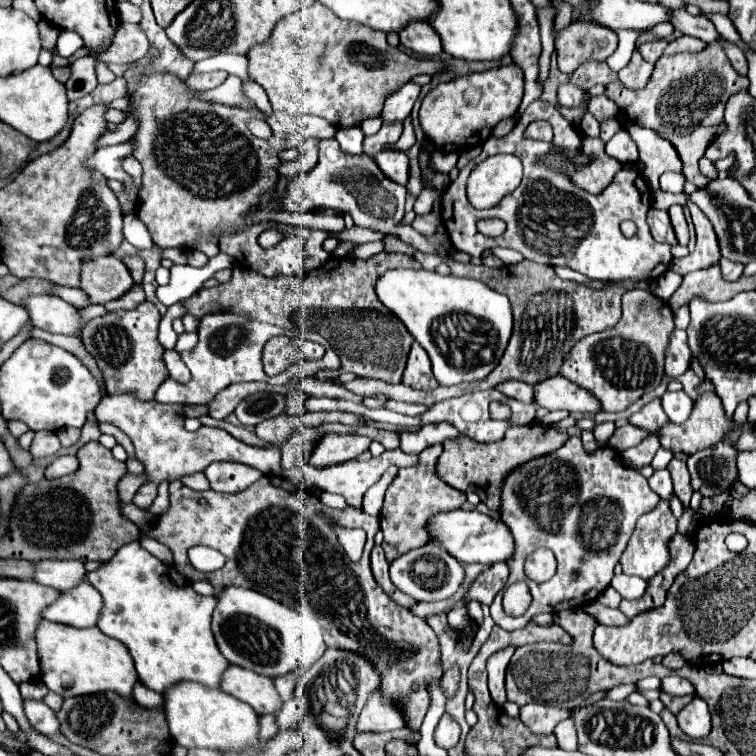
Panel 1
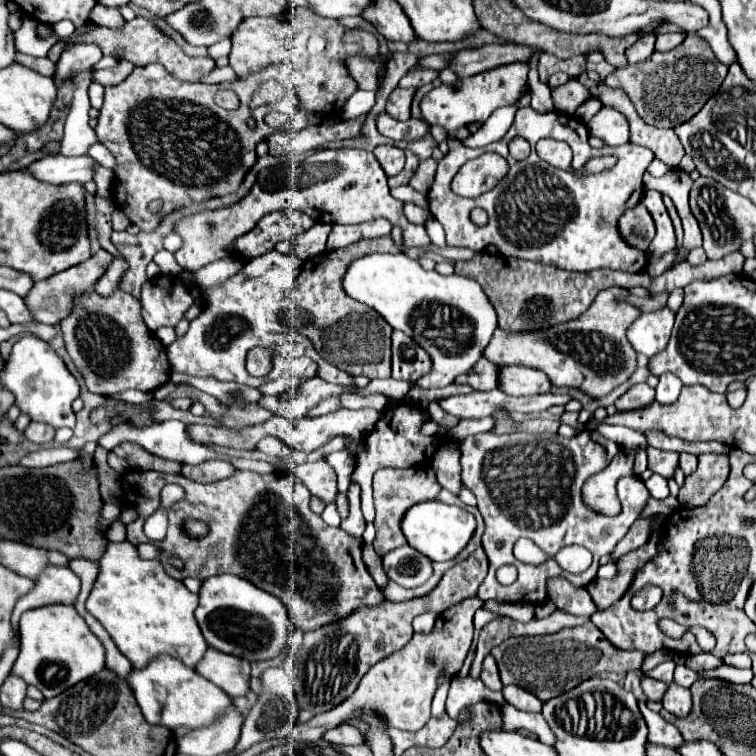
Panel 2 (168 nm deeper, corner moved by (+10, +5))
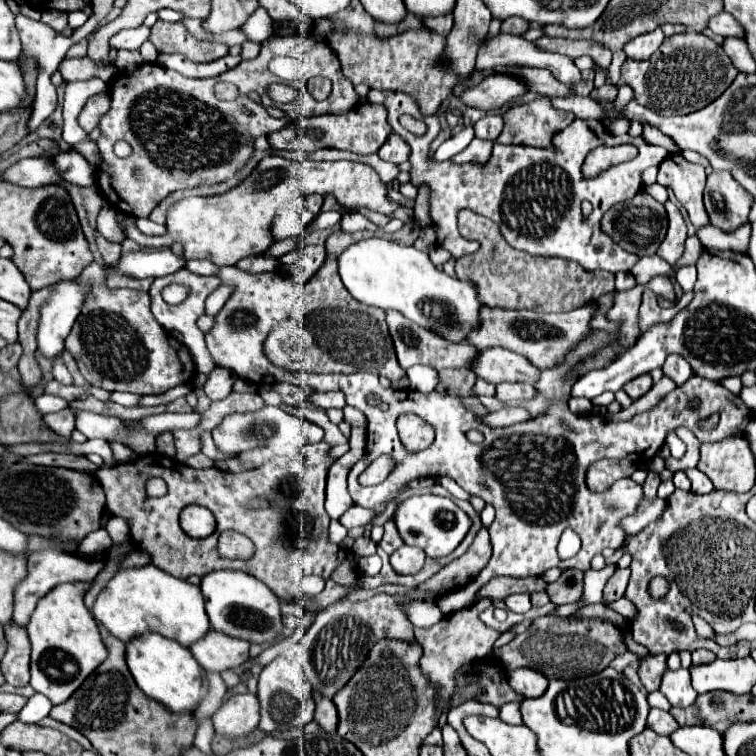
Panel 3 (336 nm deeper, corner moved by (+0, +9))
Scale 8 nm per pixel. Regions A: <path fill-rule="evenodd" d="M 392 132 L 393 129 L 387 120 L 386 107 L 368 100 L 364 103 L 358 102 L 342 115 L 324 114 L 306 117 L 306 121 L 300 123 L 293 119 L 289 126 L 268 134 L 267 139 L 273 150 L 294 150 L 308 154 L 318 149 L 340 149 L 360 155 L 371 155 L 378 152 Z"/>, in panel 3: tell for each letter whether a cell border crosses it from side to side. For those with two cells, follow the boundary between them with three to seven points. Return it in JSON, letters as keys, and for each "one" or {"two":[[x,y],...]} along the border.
{"A":"one"}

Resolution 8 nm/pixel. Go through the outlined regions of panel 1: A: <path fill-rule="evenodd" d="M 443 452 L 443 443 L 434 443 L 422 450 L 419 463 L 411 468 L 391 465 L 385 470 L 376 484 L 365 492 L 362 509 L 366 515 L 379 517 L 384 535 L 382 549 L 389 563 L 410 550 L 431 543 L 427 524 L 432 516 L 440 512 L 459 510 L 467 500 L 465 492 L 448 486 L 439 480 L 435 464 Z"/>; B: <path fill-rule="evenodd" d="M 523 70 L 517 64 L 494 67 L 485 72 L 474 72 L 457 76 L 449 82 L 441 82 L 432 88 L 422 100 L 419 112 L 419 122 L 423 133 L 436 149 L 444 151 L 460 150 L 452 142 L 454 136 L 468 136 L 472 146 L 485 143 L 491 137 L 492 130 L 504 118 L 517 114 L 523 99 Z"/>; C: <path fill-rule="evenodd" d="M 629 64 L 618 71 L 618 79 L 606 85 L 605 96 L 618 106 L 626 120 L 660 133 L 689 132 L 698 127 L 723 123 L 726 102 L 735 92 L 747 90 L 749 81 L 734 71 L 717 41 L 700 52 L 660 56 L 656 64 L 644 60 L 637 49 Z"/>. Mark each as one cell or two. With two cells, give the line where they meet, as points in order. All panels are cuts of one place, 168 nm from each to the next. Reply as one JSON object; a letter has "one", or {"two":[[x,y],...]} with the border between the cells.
{"A":{"two":[[399,467],[397,474],[385,489],[379,517]]},"B":"one","C":{"two":[[653,65],[649,78],[641,87],[630,89],[618,78]]}}

